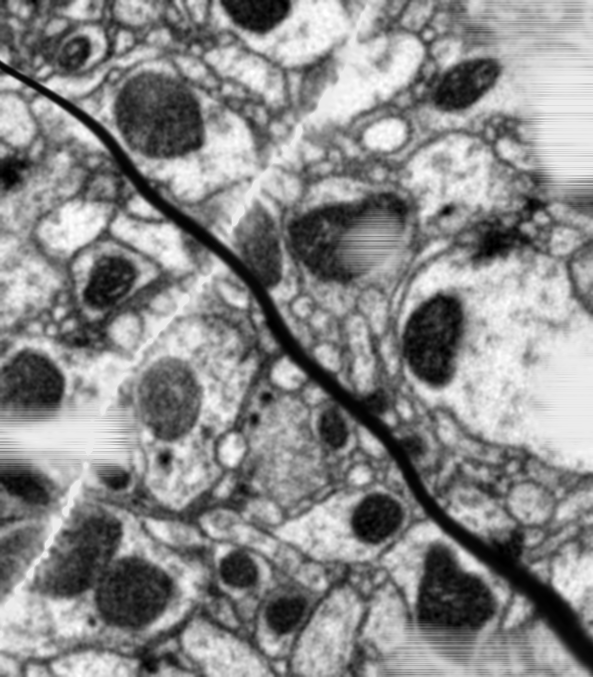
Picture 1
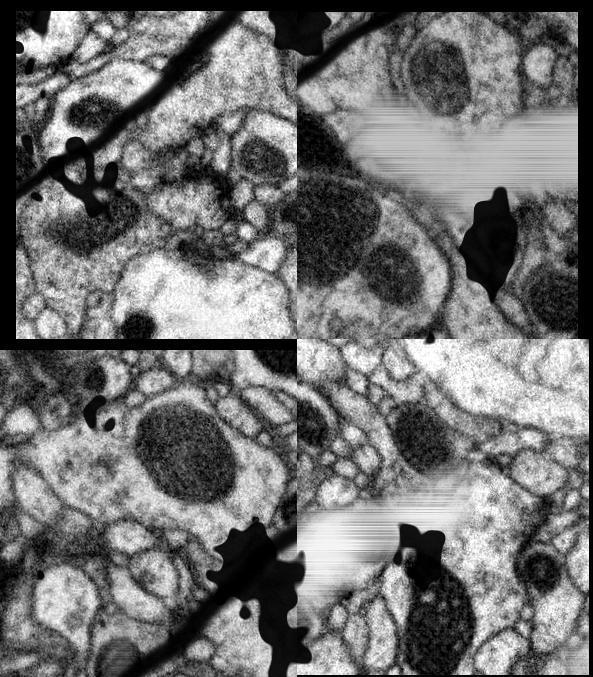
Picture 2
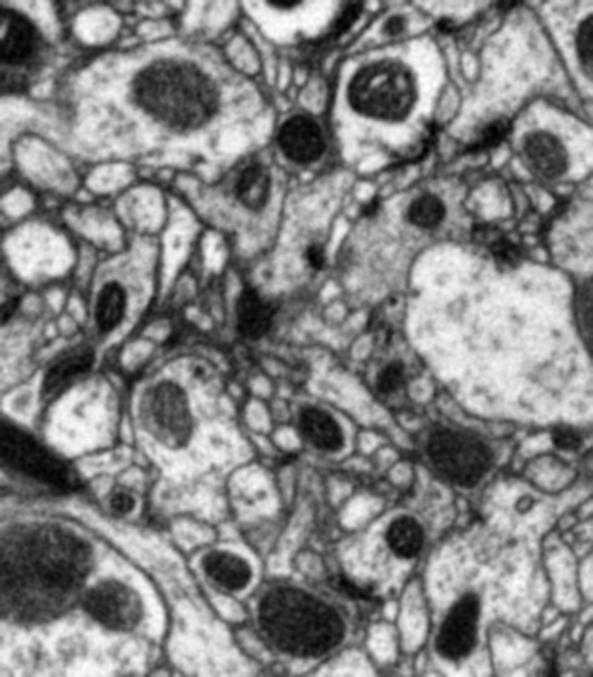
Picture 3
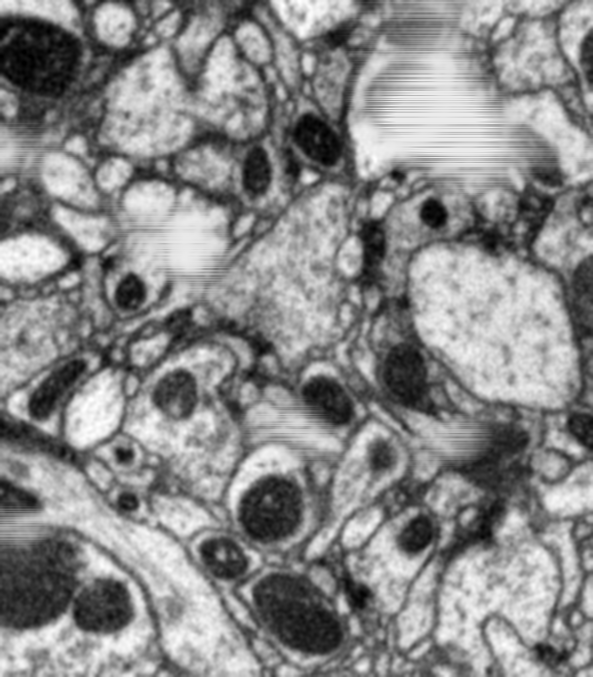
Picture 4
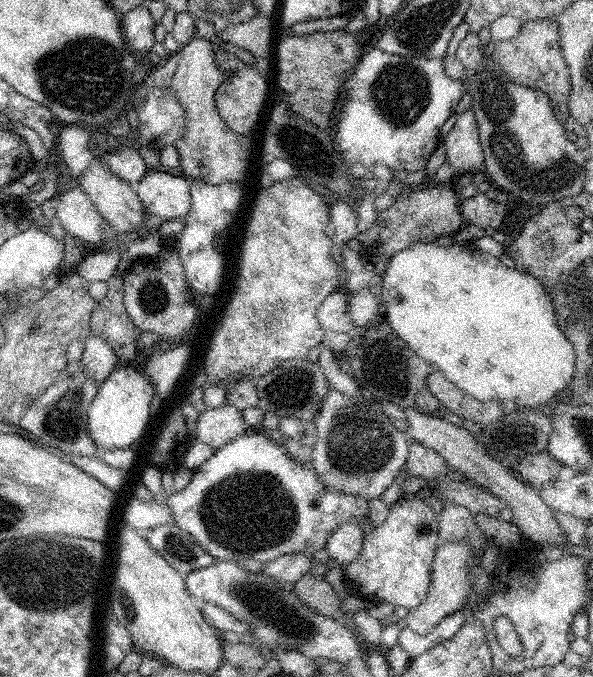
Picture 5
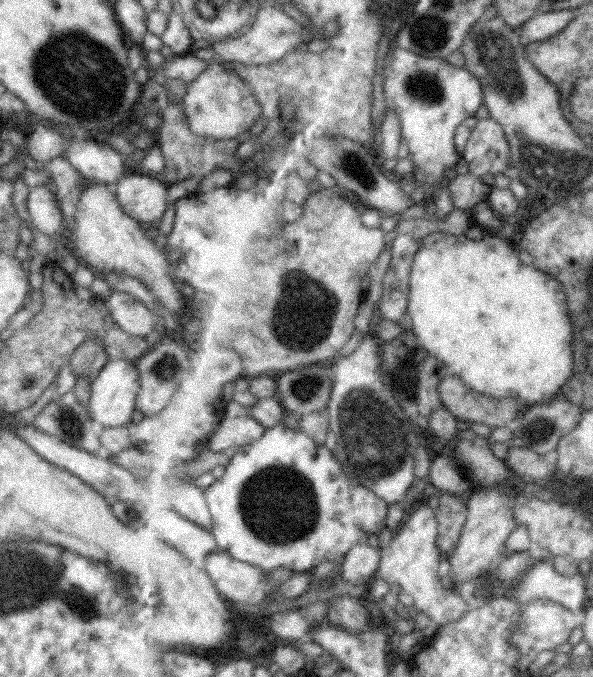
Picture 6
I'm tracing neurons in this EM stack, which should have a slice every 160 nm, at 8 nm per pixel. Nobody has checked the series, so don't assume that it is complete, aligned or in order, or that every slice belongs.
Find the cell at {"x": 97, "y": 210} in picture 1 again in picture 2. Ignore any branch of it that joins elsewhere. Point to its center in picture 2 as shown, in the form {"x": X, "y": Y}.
{"x": 66, "y": 598}

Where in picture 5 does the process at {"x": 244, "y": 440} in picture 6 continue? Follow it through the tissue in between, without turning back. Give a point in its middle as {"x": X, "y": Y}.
{"x": 218, "y": 426}

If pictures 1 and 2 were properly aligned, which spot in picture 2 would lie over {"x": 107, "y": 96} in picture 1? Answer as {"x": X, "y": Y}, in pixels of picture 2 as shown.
{"x": 129, "y": 430}

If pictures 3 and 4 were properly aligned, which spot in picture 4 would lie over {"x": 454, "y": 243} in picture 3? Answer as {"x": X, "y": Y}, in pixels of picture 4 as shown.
{"x": 449, "y": 245}

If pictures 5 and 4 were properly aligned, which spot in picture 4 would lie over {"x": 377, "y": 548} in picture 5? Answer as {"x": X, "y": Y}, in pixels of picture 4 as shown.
{"x": 385, "y": 553}

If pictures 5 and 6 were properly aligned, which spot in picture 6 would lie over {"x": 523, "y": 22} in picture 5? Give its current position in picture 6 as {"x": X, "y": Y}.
{"x": 540, "y": 16}

